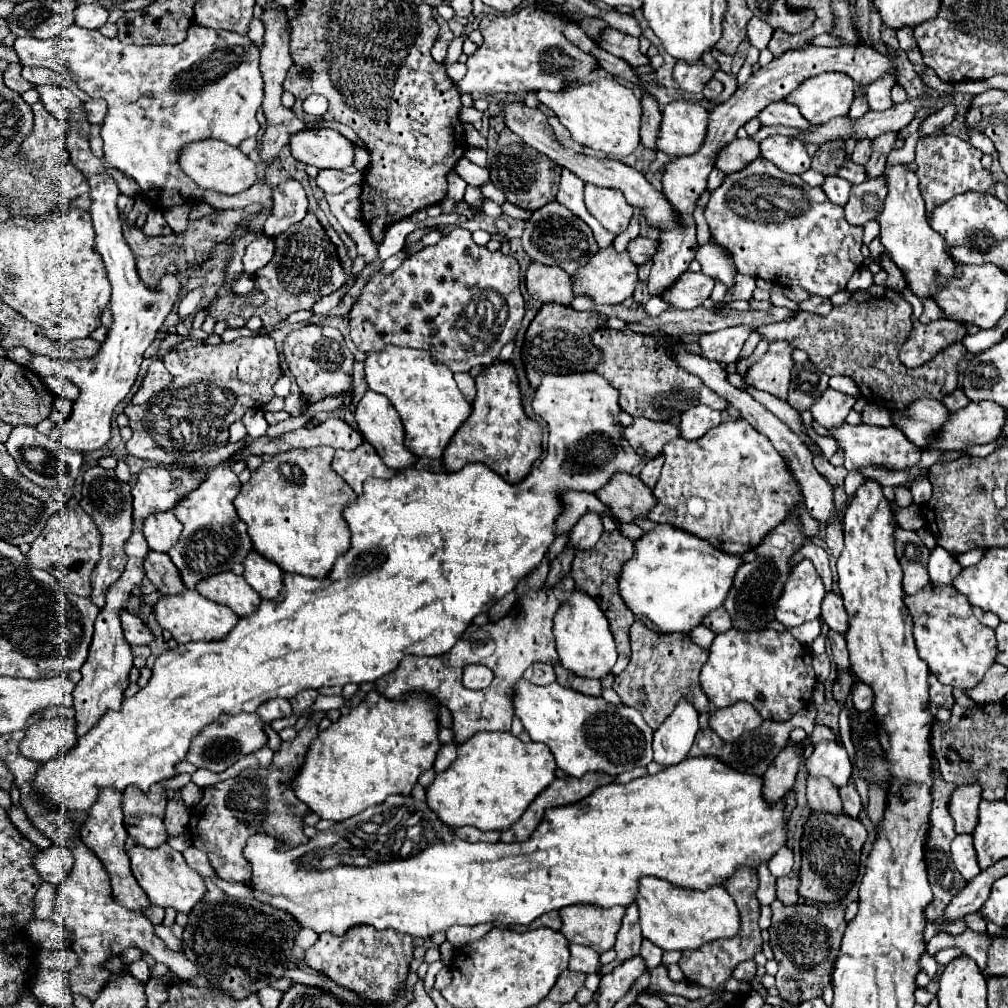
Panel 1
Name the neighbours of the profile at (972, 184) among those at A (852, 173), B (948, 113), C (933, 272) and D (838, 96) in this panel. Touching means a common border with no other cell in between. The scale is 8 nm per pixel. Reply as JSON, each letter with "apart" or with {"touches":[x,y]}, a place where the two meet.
{"A":"apart","B":{"touches":[931,134]},"C":{"touches":[921,194]},"D":"apart"}

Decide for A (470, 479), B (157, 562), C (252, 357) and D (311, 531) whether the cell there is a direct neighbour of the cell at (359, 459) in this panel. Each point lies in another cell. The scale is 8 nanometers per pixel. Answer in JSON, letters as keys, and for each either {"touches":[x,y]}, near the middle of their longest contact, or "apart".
{"A":{"touches":[375,477]},"B":"apart","C":"apart","D":{"touches":[341,476]}}

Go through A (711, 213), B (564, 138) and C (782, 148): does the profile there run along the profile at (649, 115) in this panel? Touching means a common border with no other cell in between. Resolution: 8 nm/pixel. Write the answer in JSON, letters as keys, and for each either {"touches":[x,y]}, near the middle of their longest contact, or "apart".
{"A":"apart","B":"apart","C":"apart"}

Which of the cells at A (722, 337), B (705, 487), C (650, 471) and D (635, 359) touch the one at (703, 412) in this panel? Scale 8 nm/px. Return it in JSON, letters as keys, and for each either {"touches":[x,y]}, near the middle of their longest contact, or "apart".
{"A":"apart","B":{"touches":[702,435]},"C":"apart","D":{"touches":[702,404]}}

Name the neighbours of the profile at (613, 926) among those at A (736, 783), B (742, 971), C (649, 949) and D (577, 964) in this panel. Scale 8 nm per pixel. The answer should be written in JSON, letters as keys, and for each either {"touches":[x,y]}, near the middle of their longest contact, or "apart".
{"A":{"touches":[593,904]},"B":"apart","C":"apart","D":{"touches":[585,945]}}

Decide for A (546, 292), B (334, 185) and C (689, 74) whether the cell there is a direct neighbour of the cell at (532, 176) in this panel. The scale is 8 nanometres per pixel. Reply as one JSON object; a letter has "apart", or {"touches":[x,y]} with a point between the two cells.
{"A":"apart","B":"apart","C":"apart"}

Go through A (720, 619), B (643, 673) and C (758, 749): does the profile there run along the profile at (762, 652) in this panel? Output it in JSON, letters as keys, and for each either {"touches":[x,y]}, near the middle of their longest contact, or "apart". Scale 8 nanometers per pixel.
{"A":{"touches":[724,631]},"B":{"touches":[699,678]},"C":{"touches":[790,717]}}

